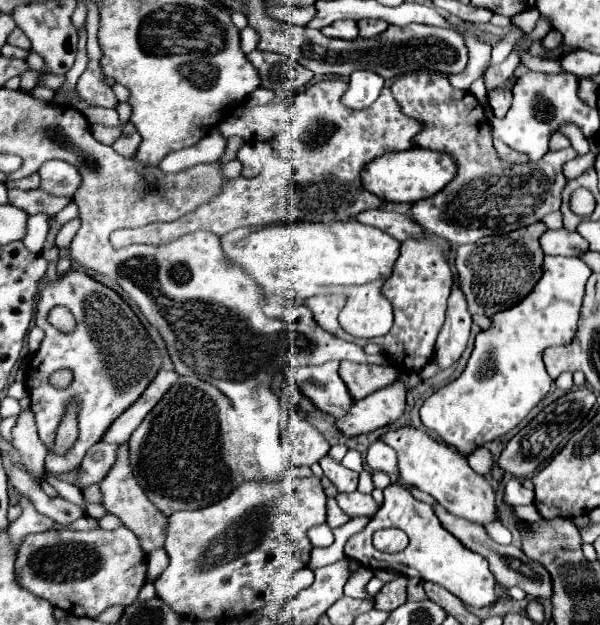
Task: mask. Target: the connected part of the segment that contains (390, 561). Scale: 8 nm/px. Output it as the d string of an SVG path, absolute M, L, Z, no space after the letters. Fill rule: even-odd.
M389 484L383 490L383 494L385 494L385 500L377 516L369 520L369 524L359 534L353 534L347 540L345 554L349 558L361 562L371 570L393 570L407 578L421 578L421 580L435 582L447 588L451 594L455 594L461 602L469 606L481 608L497 600L497 582L489 570L489 562L481 554L465 548L455 536L451 536L441 526L431 506L417 502L407 490L407 486L403 484ZM389 526L397 526L409 536L409 546L397 554L387 554L387 552L379 552L377 548L371 548L373 532L377 528L389 528Z

